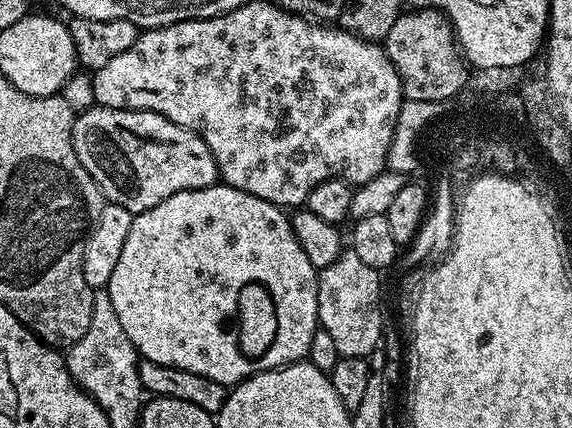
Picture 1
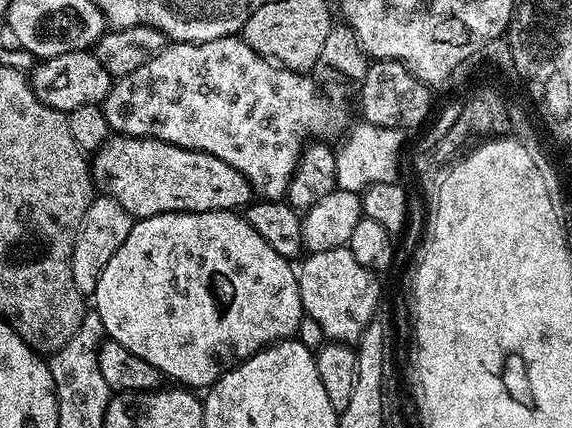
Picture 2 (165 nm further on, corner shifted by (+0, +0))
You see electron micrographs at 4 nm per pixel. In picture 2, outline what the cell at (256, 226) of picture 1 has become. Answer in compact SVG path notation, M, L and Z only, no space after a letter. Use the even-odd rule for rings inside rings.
M229 210L226 212L163 212L157 216L146 216L137 219L133 223L130 234L126 234L126 242L122 242L122 246L118 246L118 254L114 254L114 258L110 258L110 262L106 262L106 270L102 270L102 274L98 278L98 286L94 293L94 310L98 314L98 318L102 322L104 327L104 335L111 343L121 344L126 351L130 354L134 354L146 362L150 367L155 368L160 373L161 377L167 378L168 376L172 380L177 380L177 385L183 386L188 390L207 390L224 375L226 369L229 366L235 365L242 360L249 360L256 352L261 352L262 349L267 348L274 344L279 344L281 340L291 340L300 331L300 322L305 319L304 307L302 306L302 298L300 297L300 282L297 273L294 268L291 268L289 261L283 256L279 256L274 249L271 248L260 237L259 234L251 226L249 226L247 219L244 219L241 215L238 215L235 211ZM204 284L210 284L214 288L214 292L230 292L226 294L226 298L232 302L230 308L226 310L224 314L224 326L228 326L228 334L226 334L226 340L232 340L230 344L226 344L226 348L230 346L232 352L236 352L235 358L218 358L216 354L216 346L212 344L202 344L200 352L196 350L190 352L192 348L192 340L196 338L198 342L198 336L196 336L196 318L202 318L204 322L204 310L208 310L208 304L212 302L212 306L218 304L218 300L214 298L204 298Z

